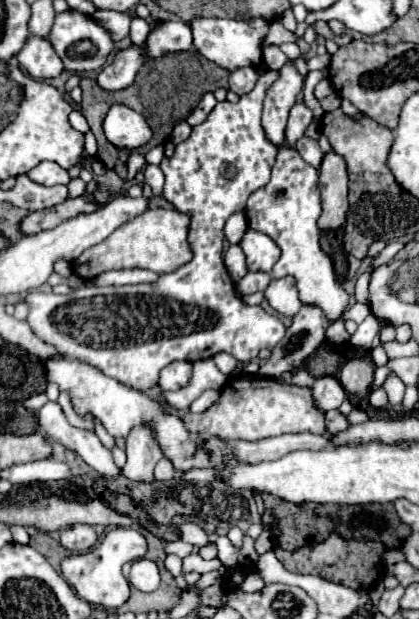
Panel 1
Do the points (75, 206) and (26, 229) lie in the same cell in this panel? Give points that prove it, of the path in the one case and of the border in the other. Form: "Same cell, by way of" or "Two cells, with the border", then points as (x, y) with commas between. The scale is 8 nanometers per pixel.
Same cell, by way of (61, 214), (46, 213)

